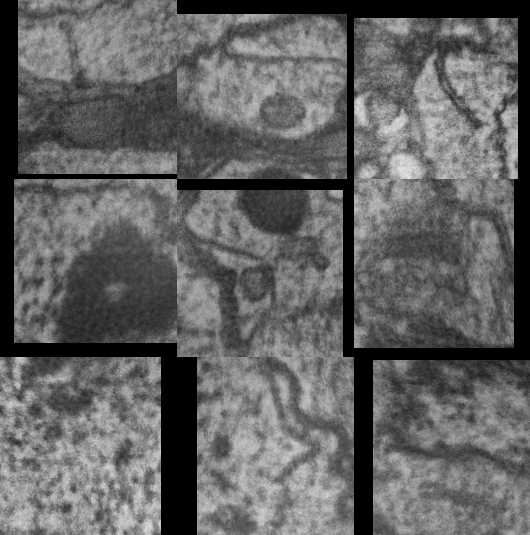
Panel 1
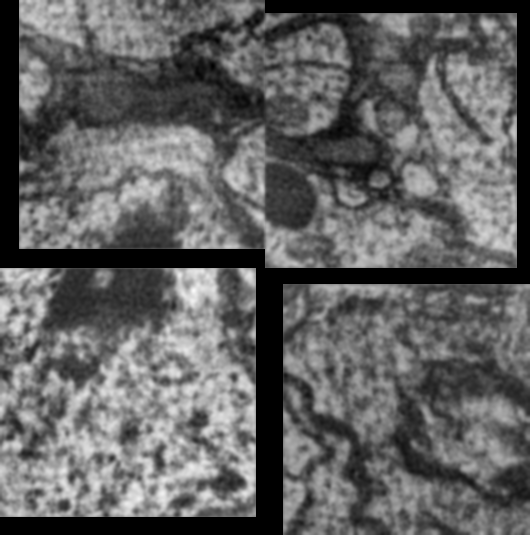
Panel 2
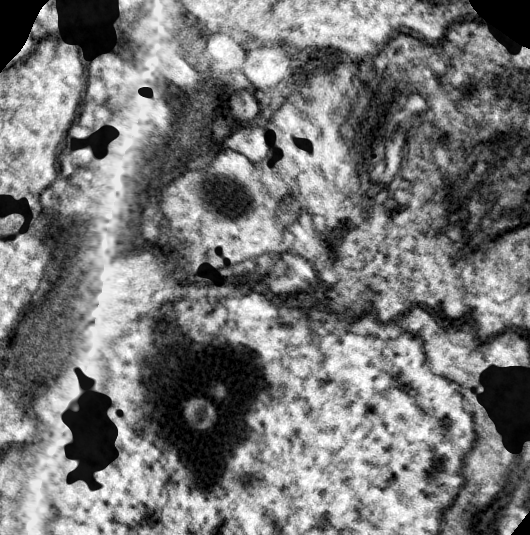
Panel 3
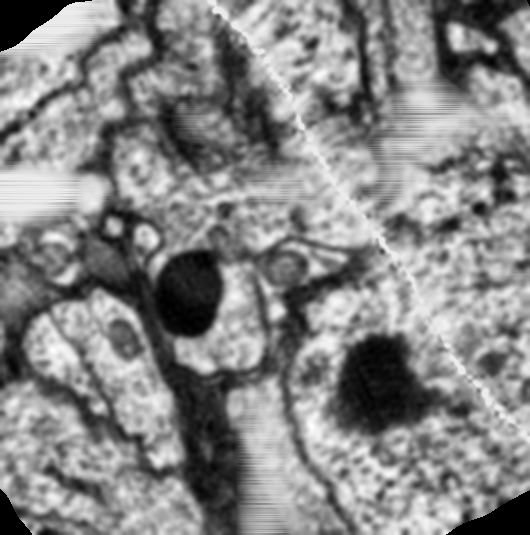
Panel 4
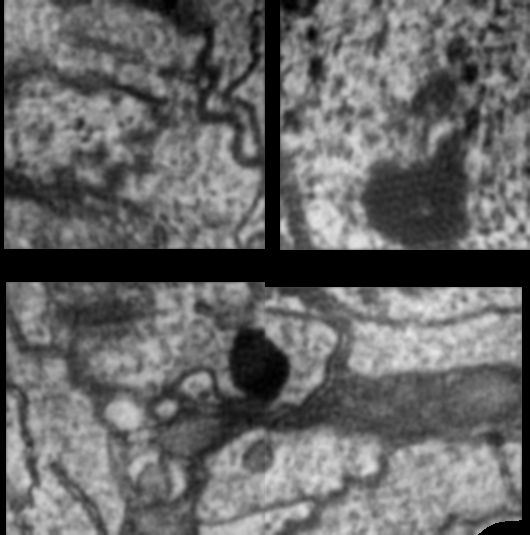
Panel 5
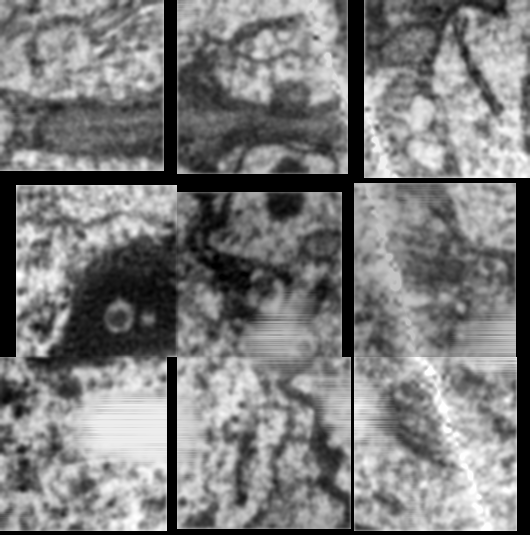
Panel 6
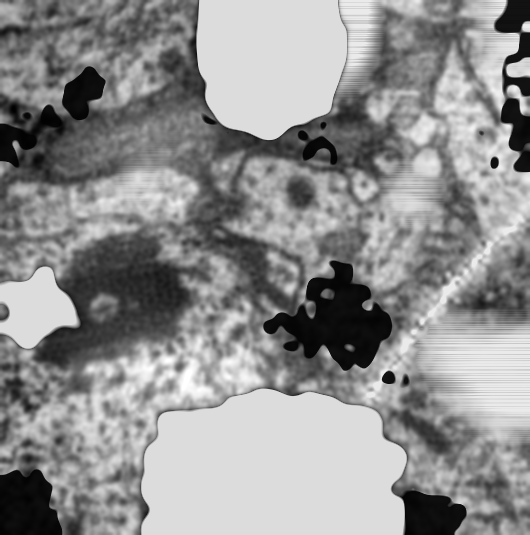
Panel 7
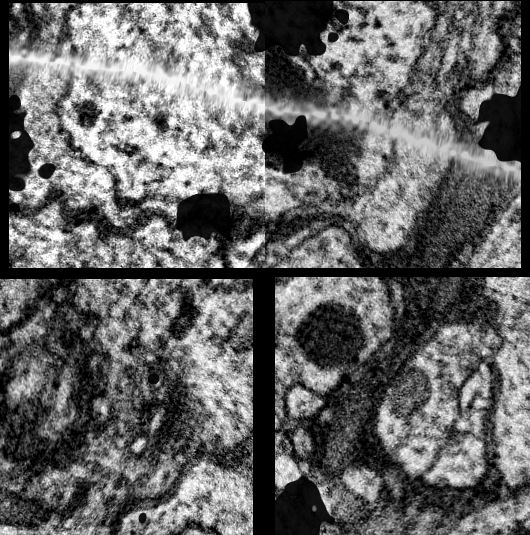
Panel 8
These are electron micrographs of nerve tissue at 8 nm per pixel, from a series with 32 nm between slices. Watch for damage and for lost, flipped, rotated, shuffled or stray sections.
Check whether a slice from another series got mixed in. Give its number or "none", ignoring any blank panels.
none

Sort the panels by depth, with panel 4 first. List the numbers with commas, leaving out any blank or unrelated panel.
4, 5, 1, 2, 8, 3, 6, 7

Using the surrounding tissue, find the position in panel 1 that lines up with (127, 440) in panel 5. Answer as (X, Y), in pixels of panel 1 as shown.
(407, 144)

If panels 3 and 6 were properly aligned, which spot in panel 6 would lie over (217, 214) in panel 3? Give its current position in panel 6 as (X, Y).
(265, 206)

